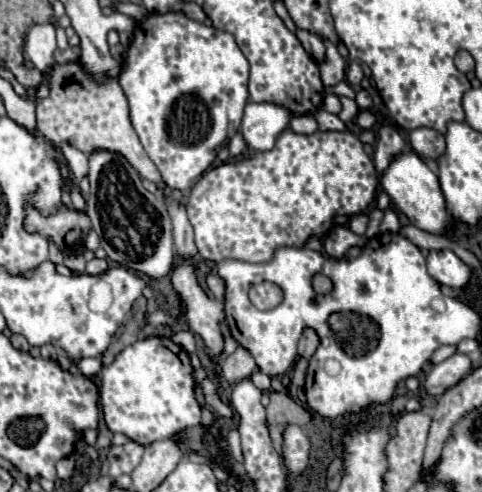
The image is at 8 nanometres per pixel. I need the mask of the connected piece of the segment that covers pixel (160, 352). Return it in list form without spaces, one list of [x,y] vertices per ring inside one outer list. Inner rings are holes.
[[[146,337],[128,345],[112,365],[100,371],[100,379],[100,403],[112,433],[124,433],[140,445],[150,445],[200,423],[200,405],[194,397],[194,369],[188,353],[168,337]]]

